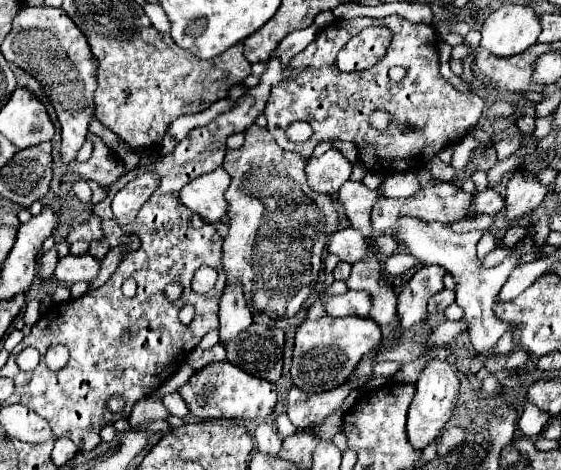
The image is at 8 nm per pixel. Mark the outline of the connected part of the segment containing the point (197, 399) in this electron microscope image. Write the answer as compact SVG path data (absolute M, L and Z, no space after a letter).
M229 361L211 363L191 375L191 379L179 389L191 415L199 419L253 419L263 421L277 403L275 385L247 375Z

